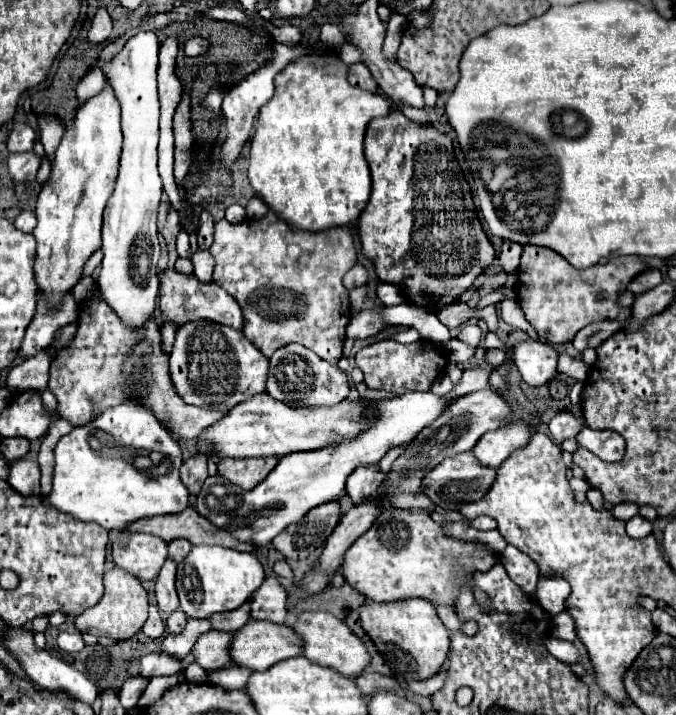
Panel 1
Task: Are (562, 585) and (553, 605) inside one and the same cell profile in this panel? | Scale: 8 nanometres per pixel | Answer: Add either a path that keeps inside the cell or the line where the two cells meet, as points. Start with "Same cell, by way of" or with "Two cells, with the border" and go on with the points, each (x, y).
Same cell, by way of (557, 596)

